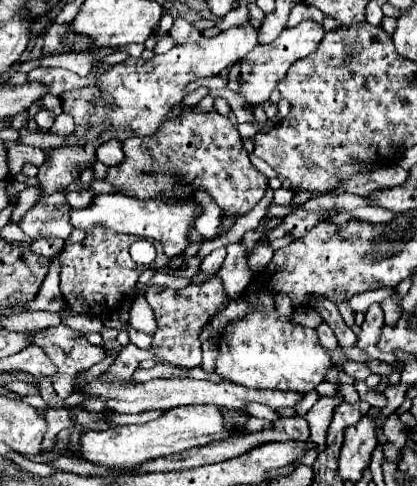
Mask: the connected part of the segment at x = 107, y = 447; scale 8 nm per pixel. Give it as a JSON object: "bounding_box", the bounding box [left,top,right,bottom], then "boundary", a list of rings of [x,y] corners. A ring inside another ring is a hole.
{"bounding_box":[81,407,273,469],"boundary":[[[175,407],[175,411],[165,411],[159,419],[145,425],[127,425],[127,427],[109,427],[107,431],[87,431],[81,435],[81,459],[105,465],[109,469],[137,469],[139,463],[149,461],[153,457],[167,457],[173,453],[181,453],[193,447],[205,447],[209,443],[217,443],[219,439],[227,439],[233,435],[251,435],[263,429],[269,429],[273,423],[267,419],[249,417],[243,429],[227,431],[223,427],[225,417],[219,407]]]}

